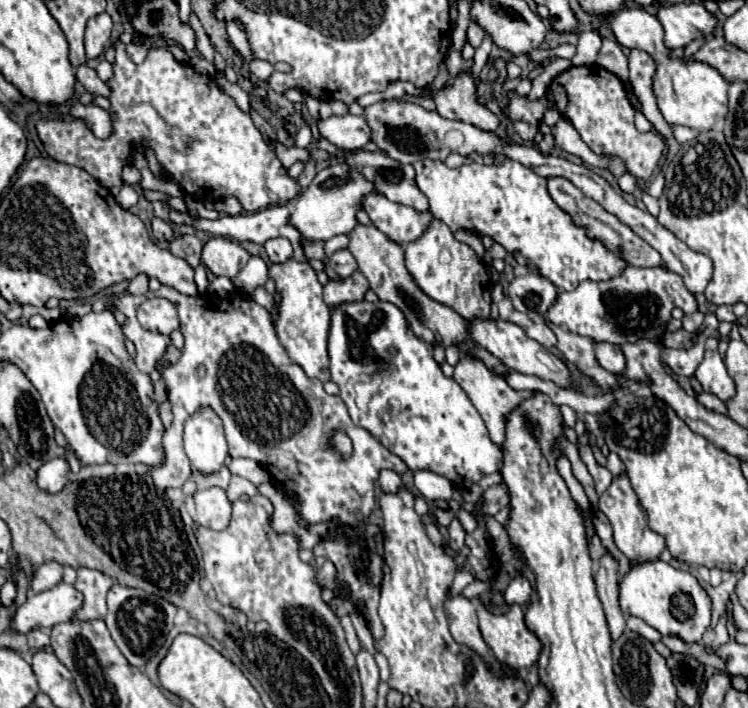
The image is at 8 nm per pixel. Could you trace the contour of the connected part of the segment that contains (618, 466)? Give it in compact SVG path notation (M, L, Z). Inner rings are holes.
M609 454L609 458L607 458L607 470L609 470L613 476L623 476L623 474L625 474L625 466L623 466L623 462L619 460L617 454Z

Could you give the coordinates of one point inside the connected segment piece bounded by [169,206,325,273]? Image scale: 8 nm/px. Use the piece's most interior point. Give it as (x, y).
(259, 227)

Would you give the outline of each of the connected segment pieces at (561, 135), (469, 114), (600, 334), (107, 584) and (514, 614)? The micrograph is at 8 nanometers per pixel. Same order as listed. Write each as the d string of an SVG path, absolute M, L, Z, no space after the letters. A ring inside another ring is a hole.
M561 116L559 122L551 128L551 134L553 134L553 138L555 138L555 142L557 142L557 146L561 150L565 150L565 152L569 152L573 156L579 156L583 162L587 162L591 166L599 166L599 168L609 168L615 176L621 176L625 172L625 166L623 166L623 162L619 158L609 160L609 156L593 154L589 150L589 146L577 134L573 124L565 116Z
M465 72L455 76L451 90L437 92L435 104L437 112L447 120L463 120L483 128L483 132L495 132L497 136L503 136L503 140L509 140L509 134L501 132L499 116L477 100L477 86Z
M625 266L625 270L605 282L587 280L579 284L575 290L565 292L559 290L555 304L541 316L545 322L553 322L555 326L565 326L573 334L589 336L597 342L635 342L639 338L647 338L657 342L657 338L665 332L667 322L671 320L671 310L683 310L683 328L687 332L697 332L703 324L703 314L699 312L697 298L687 290L683 278L677 272L671 272L667 266L663 268L635 268Z
M77 568L77 582L75 588L83 594L83 606L75 612L73 620L87 622L87 620L101 620L107 614L107 592L111 590L113 580L103 572Z
M479 604L477 606L477 618L479 618L479 628L481 628L485 642L489 644L491 652L495 654L495 658L501 664L519 670L519 668L531 668L537 662L543 646L541 646L541 640L527 628L525 612L521 606L517 606L517 604L511 606L511 610L507 614L493 614L483 604Z

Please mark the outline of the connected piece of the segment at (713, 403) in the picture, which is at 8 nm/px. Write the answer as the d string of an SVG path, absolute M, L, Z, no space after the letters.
M703 392L703 394L699 394L699 402L701 402L705 408L709 408L709 410L727 416L727 408L725 408L725 404L723 404L717 396L713 396L713 394L705 394L705 392Z

